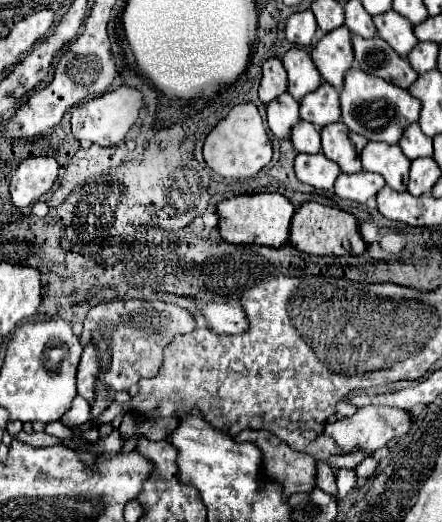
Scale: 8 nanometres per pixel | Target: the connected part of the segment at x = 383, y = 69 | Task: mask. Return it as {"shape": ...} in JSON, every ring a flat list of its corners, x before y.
{"shape":[[357,34,351,36,351,44,355,50,355,60,359,68,371,76,393,82,395,86,409,88,417,80,417,72,411,68,407,58,399,56,383,38,361,38]]}

